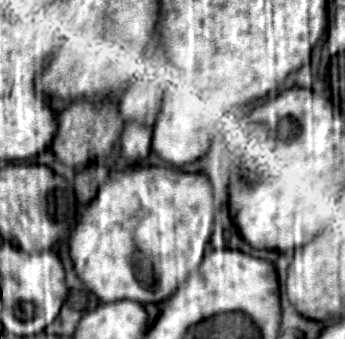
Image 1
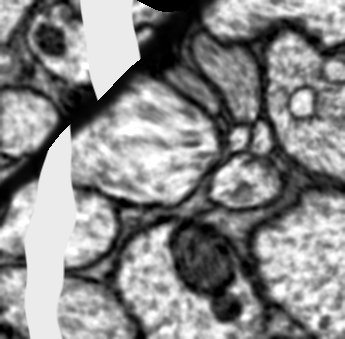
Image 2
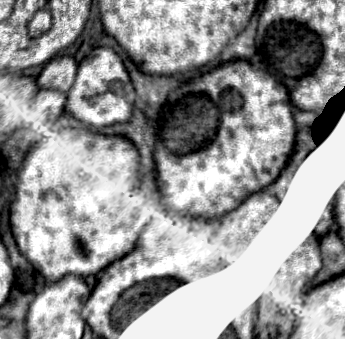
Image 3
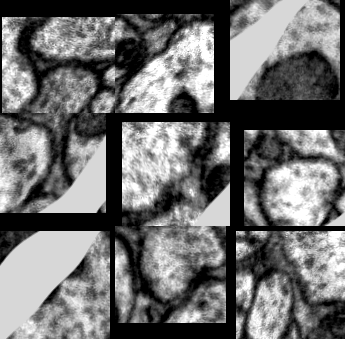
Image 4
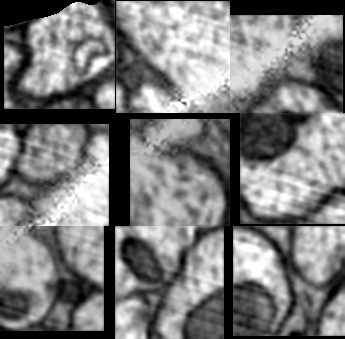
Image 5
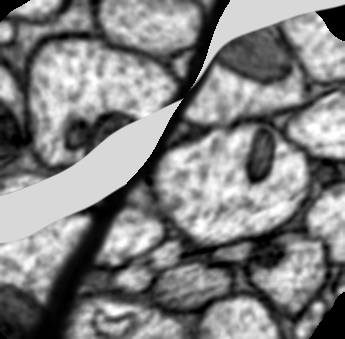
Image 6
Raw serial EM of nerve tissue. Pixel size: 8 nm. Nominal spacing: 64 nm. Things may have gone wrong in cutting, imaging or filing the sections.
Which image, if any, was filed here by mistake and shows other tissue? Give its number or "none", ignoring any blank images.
none

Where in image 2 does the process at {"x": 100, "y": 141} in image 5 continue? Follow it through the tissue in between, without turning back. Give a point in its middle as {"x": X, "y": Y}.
{"x": 240, "y": 139}

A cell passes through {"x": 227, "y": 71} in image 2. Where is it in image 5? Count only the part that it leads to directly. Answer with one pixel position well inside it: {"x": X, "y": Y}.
{"x": 51, "y": 145}

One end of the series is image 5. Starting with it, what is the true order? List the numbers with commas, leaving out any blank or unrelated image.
5, 6, 4, 1, 3, 2

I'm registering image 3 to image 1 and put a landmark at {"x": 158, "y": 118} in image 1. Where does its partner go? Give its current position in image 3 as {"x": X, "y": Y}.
{"x": 76, "y": 81}

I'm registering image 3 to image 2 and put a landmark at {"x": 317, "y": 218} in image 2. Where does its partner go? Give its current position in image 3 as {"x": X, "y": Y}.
{"x": 124, "y": 23}

